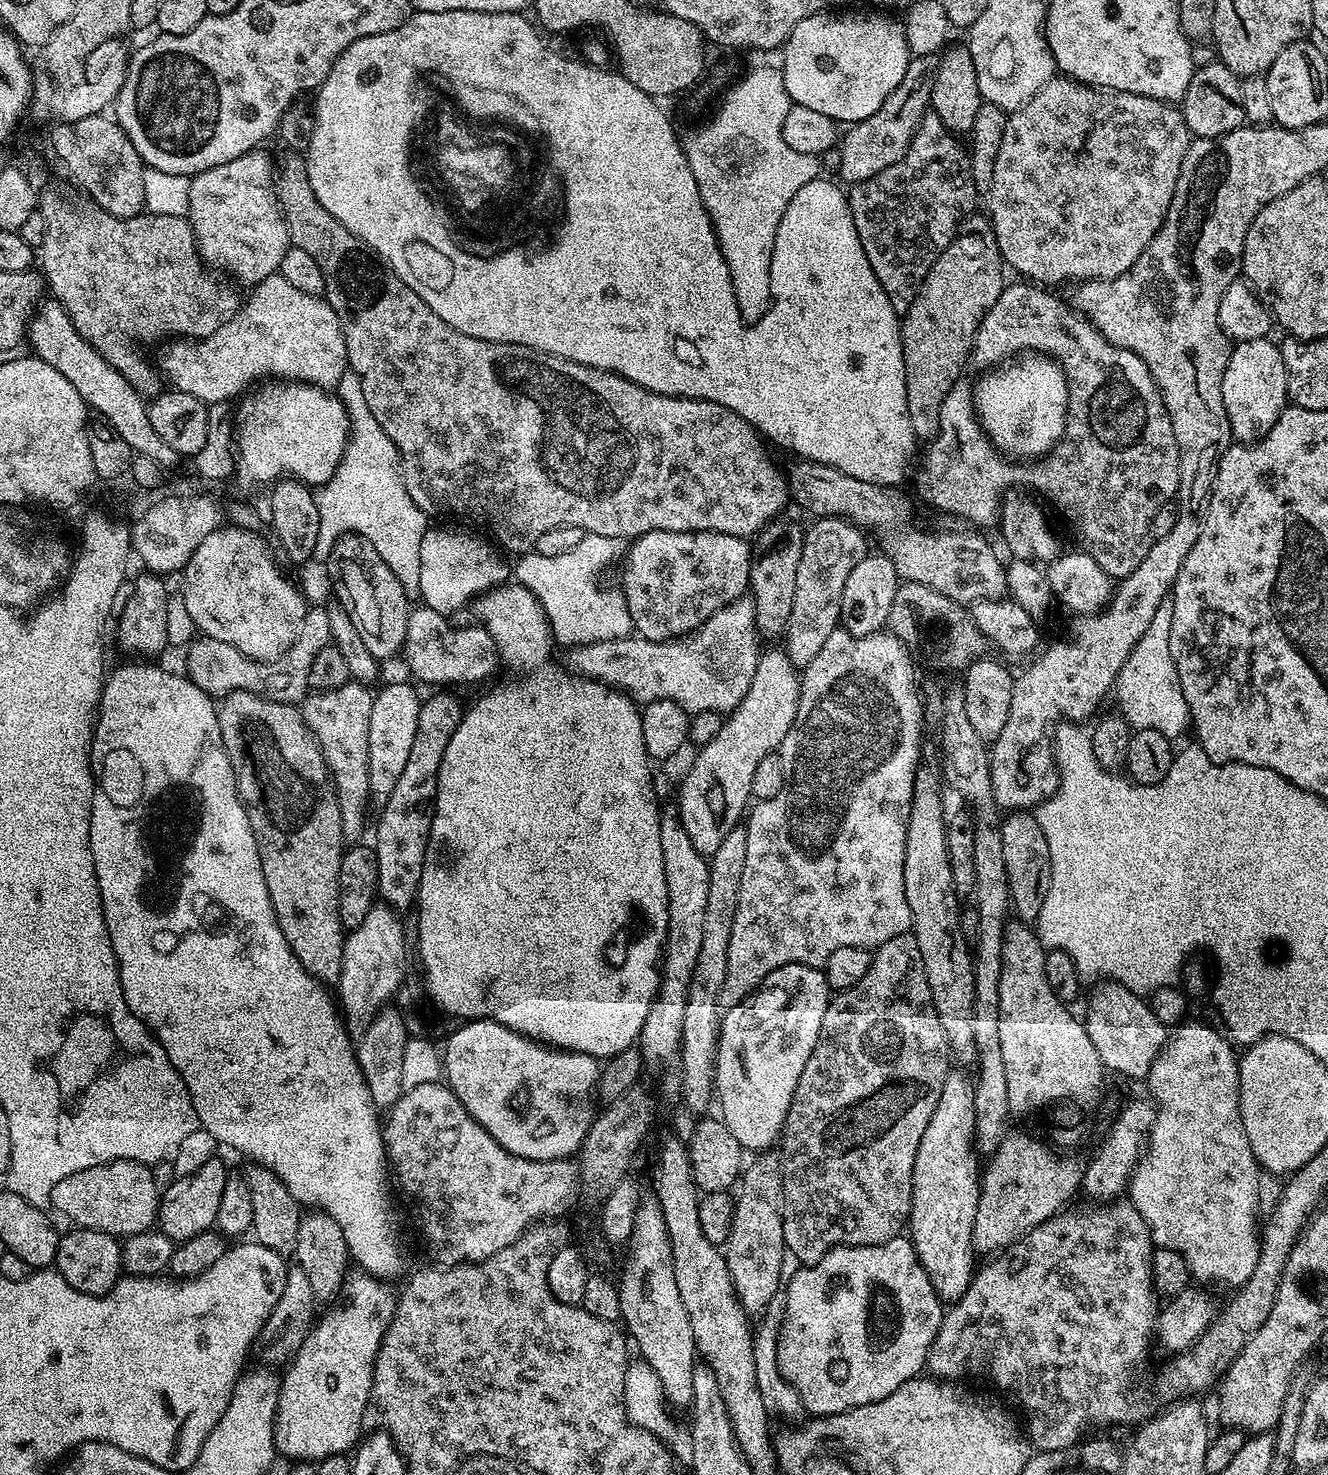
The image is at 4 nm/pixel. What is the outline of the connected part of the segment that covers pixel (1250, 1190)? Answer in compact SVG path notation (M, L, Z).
M1185 1022L1179 1025L1171 1033L1170 1047L1158 1054L1154 1066L1148 1071L1146 1085L1148 1084L1149 1094L1147 1093L1147 1095L1154 1101L1156 1120L1152 1124L1152 1131L1148 1133L1148 1147L1144 1155L1140 1157L1135 1172L1132 1173L1130 1203L1132 1207L1140 1211L1141 1218L1146 1221L1148 1228L1152 1231L1153 1245L1160 1248L1172 1248L1177 1251L1188 1263L1191 1275L1197 1281L1198 1279L1213 1280L1216 1284L1241 1286L1254 1274L1254 1266L1258 1266L1258 1258L1260 1257L1261 1237L1258 1235L1258 1224L1256 1228L1256 1207L1260 1204L1262 1169L1256 1163L1256 1155L1250 1146L1250 1138L1246 1134L1246 1126L1240 1113L1240 1061L1238 1052L1235 1052L1237 1049L1230 1043L1229 1037L1223 1031L1220 1032L1215 1032L1214 1029L1207 1028L1204 1024Z

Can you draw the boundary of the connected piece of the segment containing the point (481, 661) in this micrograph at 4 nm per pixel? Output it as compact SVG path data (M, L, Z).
M413 607L408 613L402 660L420 680L428 684L476 684L501 663L494 638L482 627L452 629L445 617L432 608Z

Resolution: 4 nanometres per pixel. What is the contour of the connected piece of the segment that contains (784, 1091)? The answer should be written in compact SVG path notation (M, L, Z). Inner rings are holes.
M787 964L778 970L774 970L764 979L764 983L756 989L754 995L745 996L743 1000L733 1003L729 1012L723 1013L720 1021L719 1044L717 1046L716 1056L716 1081L715 1095L720 1100L720 1112L725 1126L730 1130L730 1134L734 1134L734 1138L738 1138L741 1149L748 1148L764 1148L760 1150L768 1150L772 1143L781 1139L784 1130L784 1119L788 1117L788 1107L792 1104L794 1098L794 1090L798 1086L798 1078L802 1078L802 1070L806 1066L806 1062L810 1058L810 1054L814 1050L814 1046L820 1037L822 1030L822 1018L826 1018L826 1010L828 1009L828 1001L830 999L830 989L828 979L825 978L823 971L818 968L811 968L805 964Z

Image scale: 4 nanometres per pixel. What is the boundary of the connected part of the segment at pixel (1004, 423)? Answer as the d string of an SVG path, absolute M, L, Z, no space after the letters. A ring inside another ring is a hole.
M1024 354L1003 366L993 368L996 368L993 372L988 372L981 380L975 381L976 418L980 421L984 435L988 437L997 453L1005 457L1047 457L1063 440L1064 428L1068 425L1068 380L1064 376L1064 369L1047 354Z

